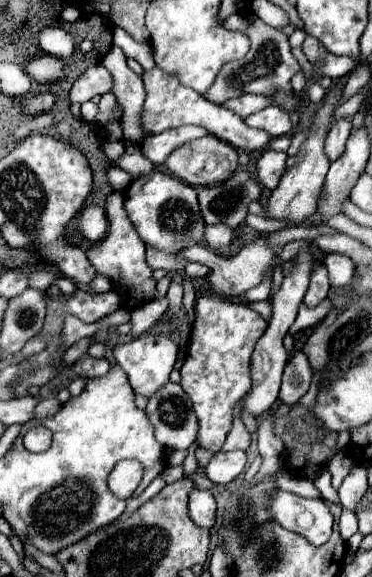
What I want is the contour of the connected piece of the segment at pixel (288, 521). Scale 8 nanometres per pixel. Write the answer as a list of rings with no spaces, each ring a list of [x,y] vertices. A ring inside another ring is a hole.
[[[275,489],[267,497],[267,511],[285,529],[303,535],[315,547],[327,543],[332,533],[333,515],[321,499],[305,499]]]

